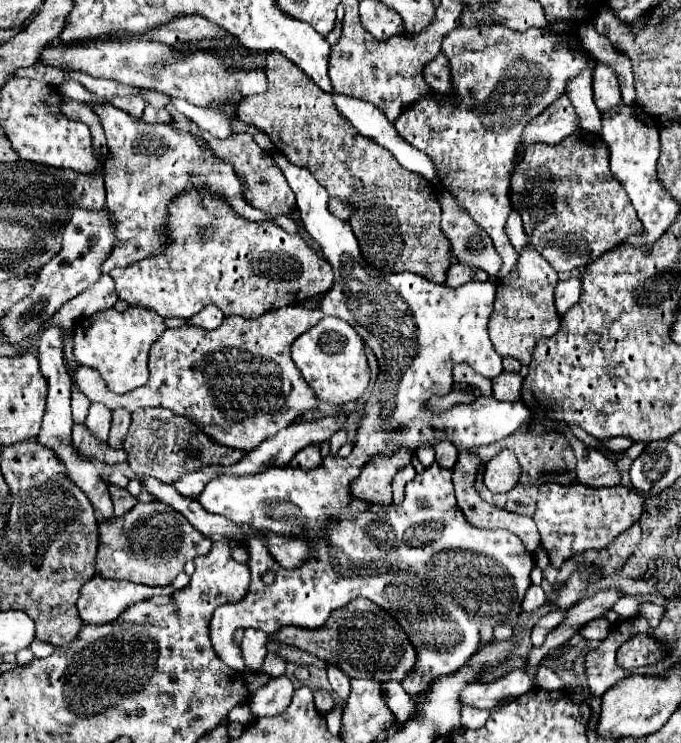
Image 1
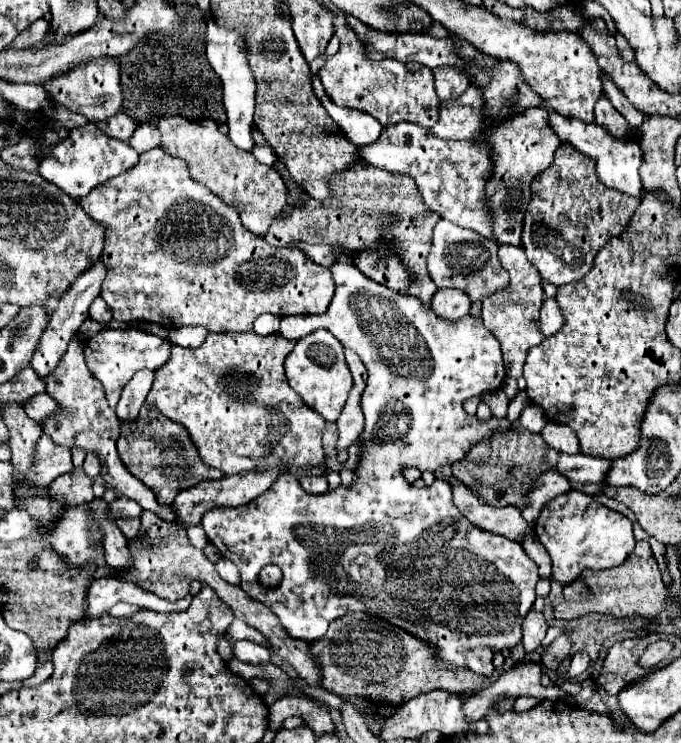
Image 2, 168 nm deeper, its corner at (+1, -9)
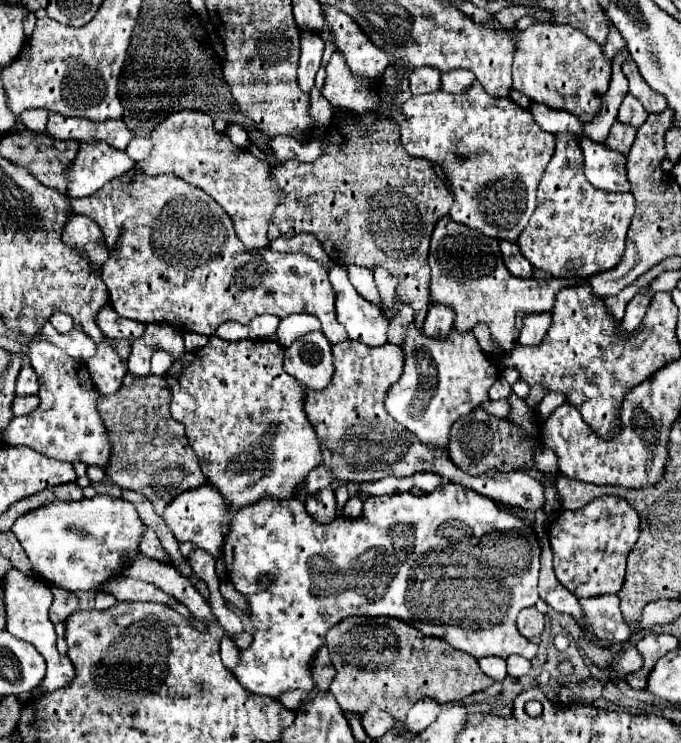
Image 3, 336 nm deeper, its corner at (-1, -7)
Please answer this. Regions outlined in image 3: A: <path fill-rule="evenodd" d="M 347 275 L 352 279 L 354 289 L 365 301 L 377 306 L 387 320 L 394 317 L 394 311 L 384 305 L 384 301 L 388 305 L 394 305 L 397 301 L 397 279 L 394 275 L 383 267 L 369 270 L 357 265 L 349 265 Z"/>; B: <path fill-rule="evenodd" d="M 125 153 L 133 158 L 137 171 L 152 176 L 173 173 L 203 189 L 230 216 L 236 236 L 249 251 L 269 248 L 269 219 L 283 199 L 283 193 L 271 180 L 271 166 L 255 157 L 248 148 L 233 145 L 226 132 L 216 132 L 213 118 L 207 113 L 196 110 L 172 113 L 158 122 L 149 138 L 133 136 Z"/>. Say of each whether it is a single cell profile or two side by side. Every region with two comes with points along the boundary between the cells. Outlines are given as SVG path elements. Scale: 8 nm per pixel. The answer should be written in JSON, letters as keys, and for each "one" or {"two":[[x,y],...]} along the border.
{"A":{"two":[[373,270],[374,282],[383,301]]},"B":{"two":[[149,138],[152,143],[149,153],[135,164]]}}

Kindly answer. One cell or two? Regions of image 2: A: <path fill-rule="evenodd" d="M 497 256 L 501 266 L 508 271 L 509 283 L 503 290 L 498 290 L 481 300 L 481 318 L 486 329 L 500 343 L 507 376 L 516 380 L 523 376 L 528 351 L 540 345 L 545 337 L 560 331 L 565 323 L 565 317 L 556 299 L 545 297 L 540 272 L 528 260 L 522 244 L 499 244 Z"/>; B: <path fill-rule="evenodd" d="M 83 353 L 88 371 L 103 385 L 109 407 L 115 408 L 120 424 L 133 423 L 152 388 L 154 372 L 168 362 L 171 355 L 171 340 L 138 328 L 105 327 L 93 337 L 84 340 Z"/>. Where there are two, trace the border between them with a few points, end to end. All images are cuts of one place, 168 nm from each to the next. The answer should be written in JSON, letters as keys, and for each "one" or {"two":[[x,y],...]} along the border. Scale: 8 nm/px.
{"A":{"two":[[545,297],[539,310],[538,321],[539,328],[545,336]]},"B":{"two":[[153,372],[150,369],[138,370],[123,387],[115,408]]}}

